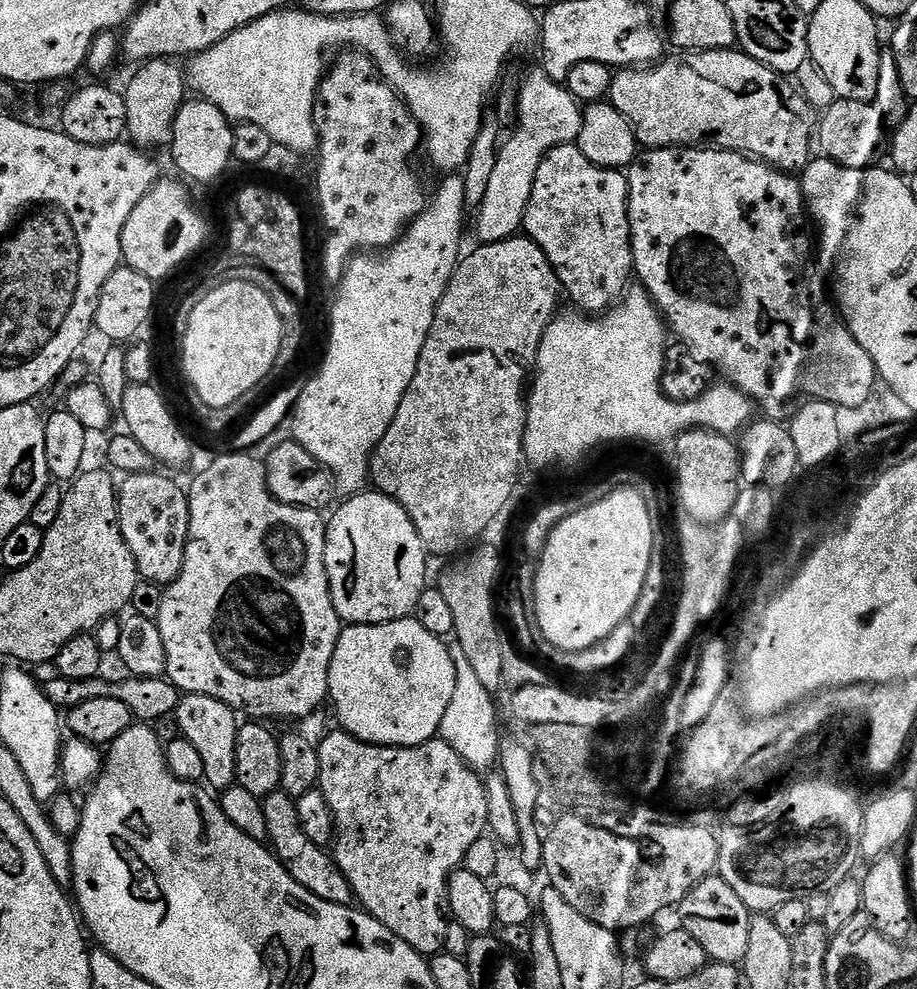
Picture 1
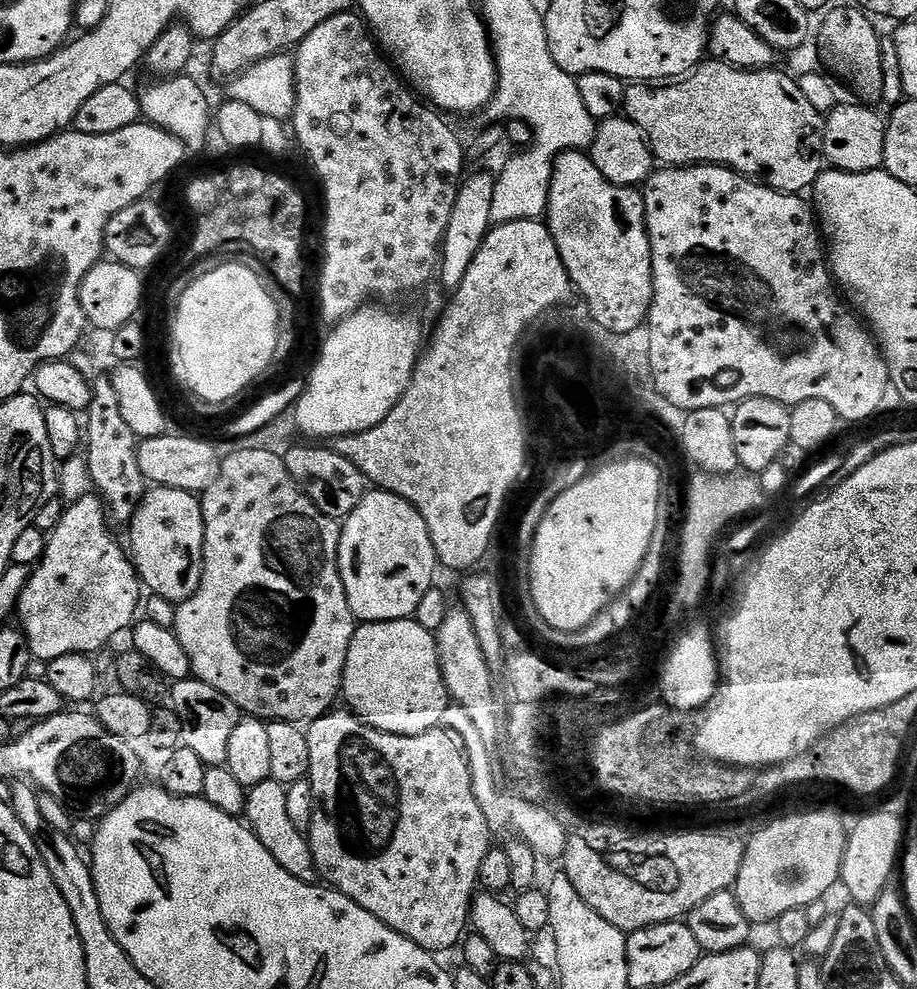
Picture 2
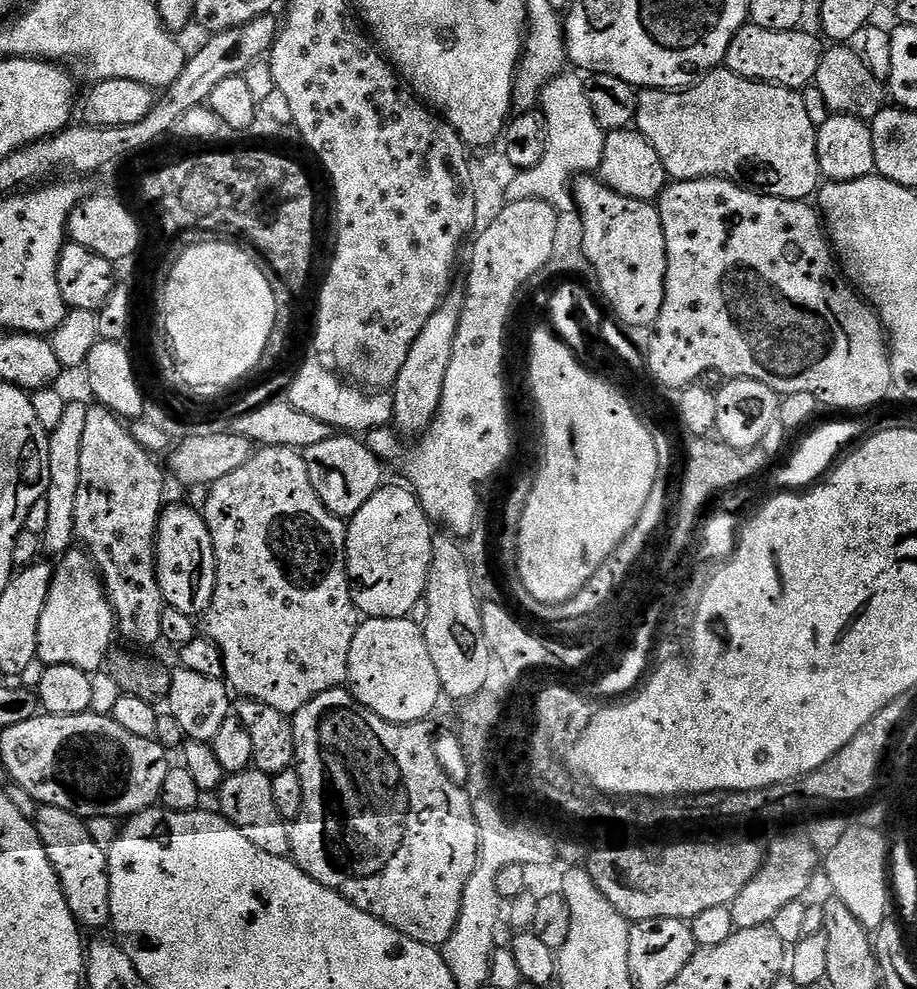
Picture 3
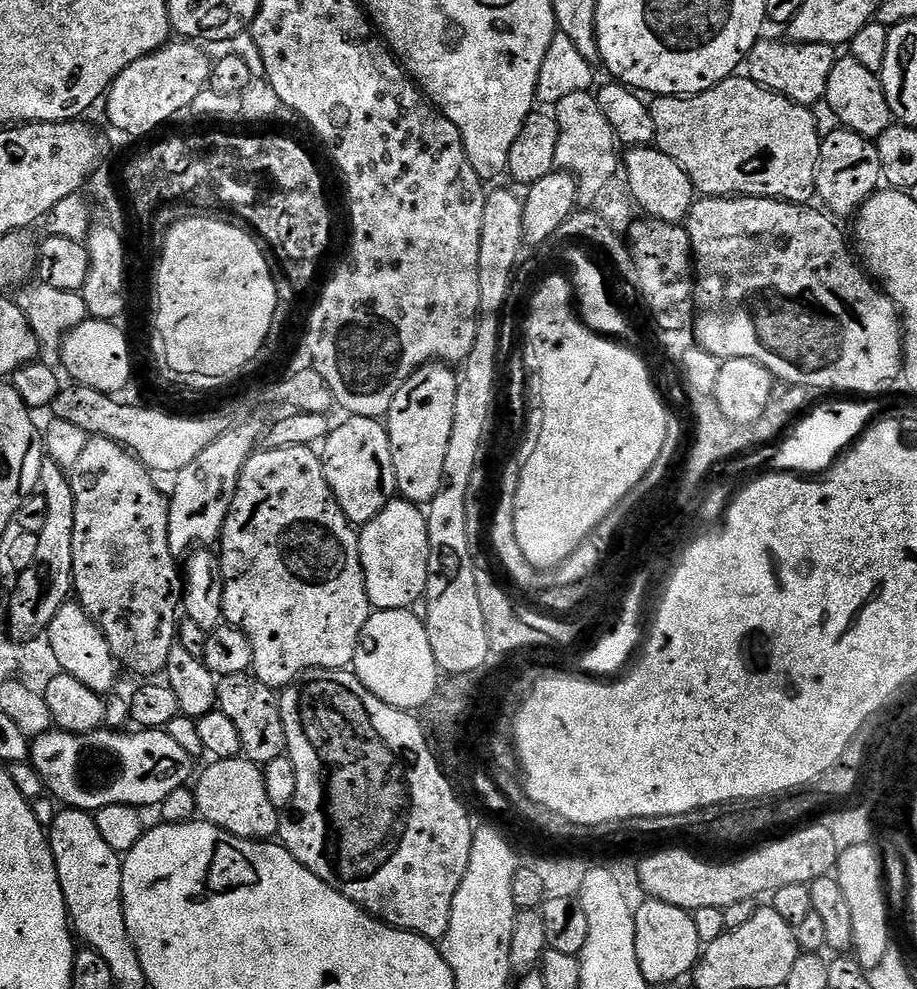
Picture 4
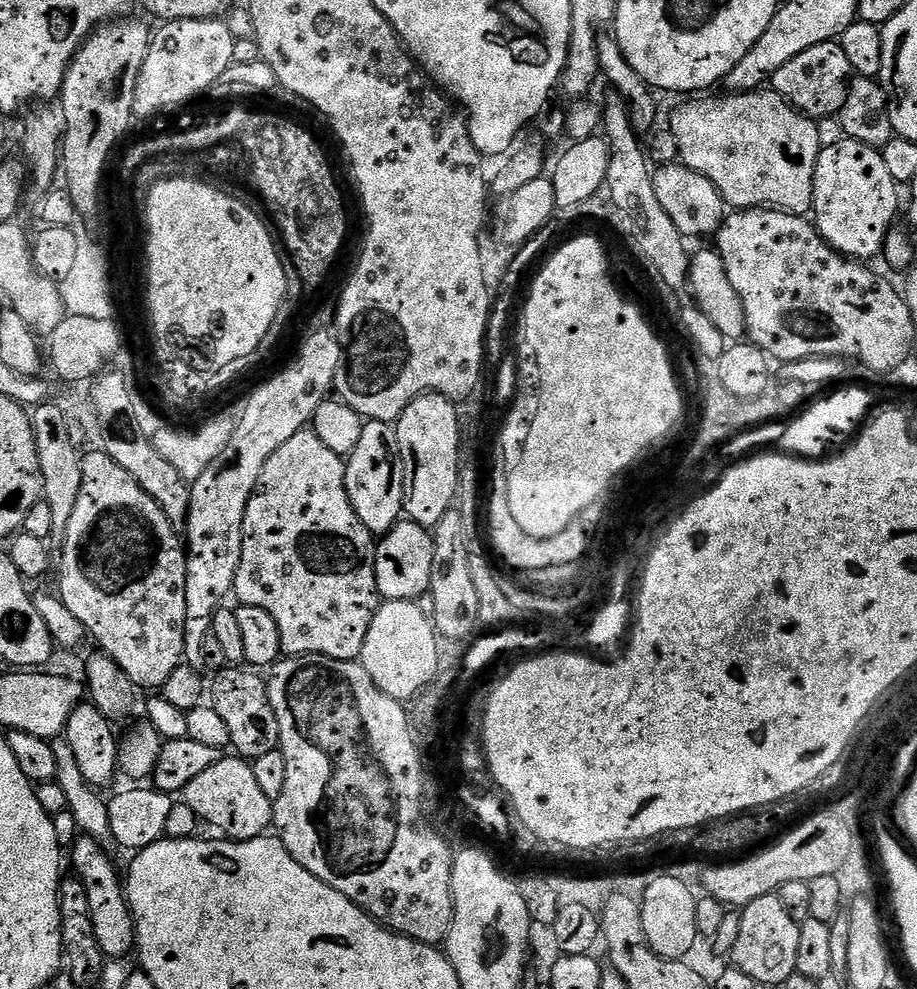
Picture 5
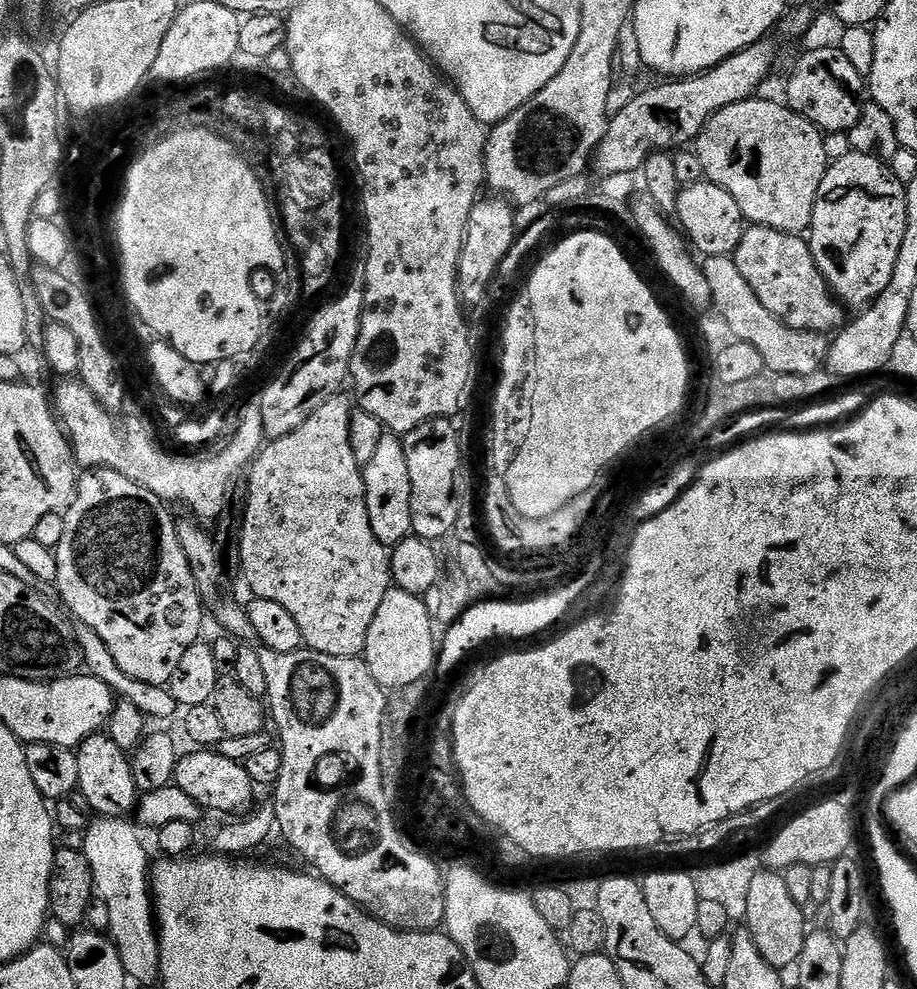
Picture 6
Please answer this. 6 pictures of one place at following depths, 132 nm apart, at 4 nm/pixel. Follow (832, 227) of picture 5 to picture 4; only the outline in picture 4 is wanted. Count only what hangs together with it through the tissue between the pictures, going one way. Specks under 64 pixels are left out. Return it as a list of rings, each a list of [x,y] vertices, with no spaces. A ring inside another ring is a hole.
[[[839,130],[821,139],[816,167],[816,196],[833,217],[855,217],[858,209],[878,191],[881,184],[879,150],[871,139],[849,130]]]

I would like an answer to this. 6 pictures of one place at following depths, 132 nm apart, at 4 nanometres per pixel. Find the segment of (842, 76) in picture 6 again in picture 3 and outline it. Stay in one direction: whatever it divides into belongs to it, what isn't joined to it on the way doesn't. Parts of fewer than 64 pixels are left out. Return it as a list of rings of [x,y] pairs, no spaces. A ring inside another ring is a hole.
[[[749,22],[735,35],[734,42],[730,44],[730,50],[726,52],[723,67],[747,80],[757,80],[759,84],[777,84],[779,88],[803,90],[815,81],[819,60],[823,58],[826,49],[824,44],[820,45],[819,35],[811,36],[810,33],[804,31],[766,30],[762,26]]]

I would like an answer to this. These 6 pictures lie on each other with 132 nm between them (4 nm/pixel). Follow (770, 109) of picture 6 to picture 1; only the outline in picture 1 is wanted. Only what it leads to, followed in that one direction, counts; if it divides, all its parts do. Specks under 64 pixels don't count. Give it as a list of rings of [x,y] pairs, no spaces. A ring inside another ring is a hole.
[[[723,48],[722,50],[710,50],[709,52],[684,52],[683,54],[672,54],[676,56],[669,55],[667,58],[661,59],[659,62],[653,63],[651,66],[629,66],[623,70],[617,71],[612,78],[612,90],[610,93],[610,103],[617,108],[623,114],[626,119],[632,123],[632,129],[636,132],[636,142],[637,145],[643,146],[645,149],[651,150],[653,148],[691,148],[693,146],[704,146],[711,145],[714,148],[725,148],[727,152],[742,152],[745,156],[751,156],[757,160],[762,160],[766,164],[772,165],[774,168],[779,168],[789,174],[799,173],[801,170],[808,167],[808,161],[813,159],[814,152],[812,152],[812,140],[814,144],[814,137],[818,132],[818,112],[817,109],[813,108],[811,102],[803,94],[797,94],[791,92],[790,89],[784,85],[785,77],[779,72],[775,72],[773,68],[768,68],[762,62],[758,62],[754,58],[750,58],[745,54],[743,50],[733,50],[730,48]]]

